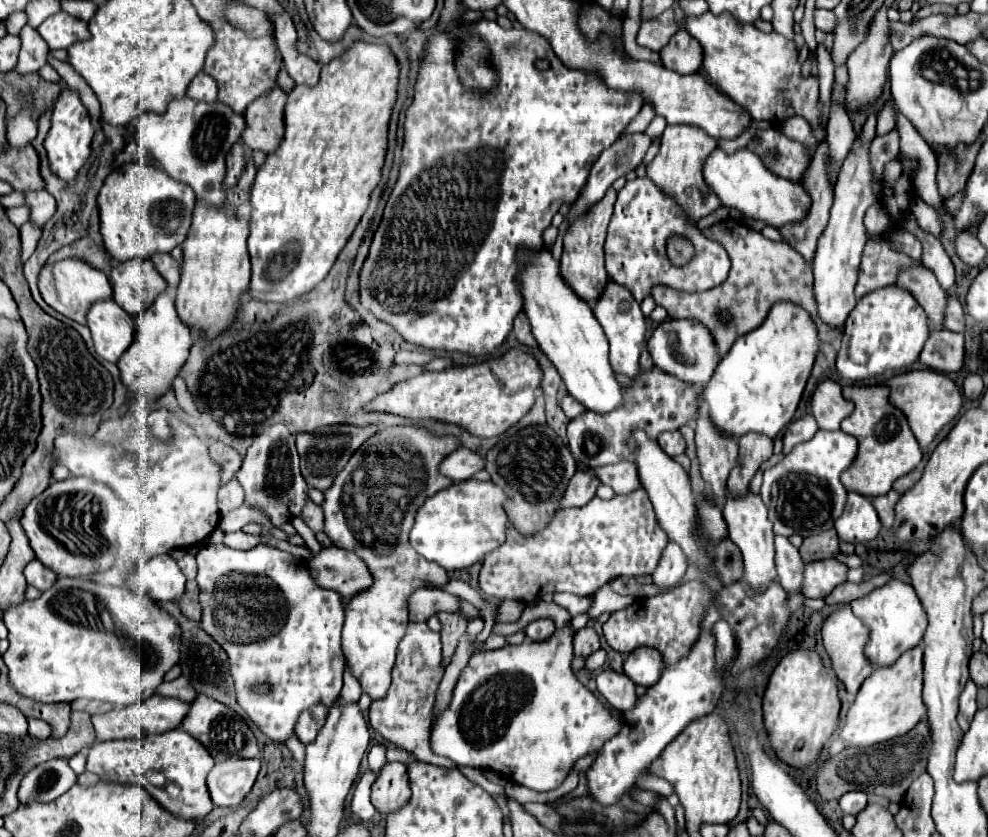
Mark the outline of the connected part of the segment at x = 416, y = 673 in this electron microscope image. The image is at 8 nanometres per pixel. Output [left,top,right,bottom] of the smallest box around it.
[369,623,457,769]

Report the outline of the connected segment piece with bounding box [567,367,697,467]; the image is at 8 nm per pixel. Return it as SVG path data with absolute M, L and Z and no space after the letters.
M653 367L649 373L639 373L635 377L635 383L625 389L625 405L617 411L611 411L607 415L597 415L593 411L585 411L577 419L569 421L567 425L567 441L571 445L571 453L575 459L587 467L599 467L607 463L617 463L623 459L633 457L633 439L631 429L639 427L647 431L649 437L657 439L663 431L673 431L685 425L697 411L697 391L693 385L687 385L673 375L667 375Z

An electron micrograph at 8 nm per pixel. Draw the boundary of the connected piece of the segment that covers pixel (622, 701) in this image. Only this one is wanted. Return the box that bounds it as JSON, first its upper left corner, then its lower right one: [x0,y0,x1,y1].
[597,669,637,711]

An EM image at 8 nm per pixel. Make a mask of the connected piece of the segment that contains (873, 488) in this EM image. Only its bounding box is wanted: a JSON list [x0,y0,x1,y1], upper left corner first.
[841,385,921,497]

